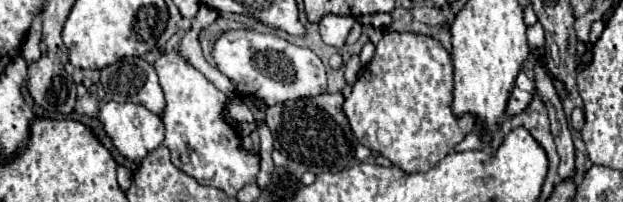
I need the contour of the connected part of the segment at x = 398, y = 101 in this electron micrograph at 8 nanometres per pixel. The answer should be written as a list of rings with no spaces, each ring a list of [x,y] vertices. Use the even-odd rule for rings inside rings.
[[[386,30],[380,43],[376,45],[376,53],[370,65],[354,83],[352,95],[344,101],[344,113],[356,139],[364,147],[370,147],[372,151],[388,157],[396,167],[404,169],[406,173],[424,173],[432,169],[440,159],[444,159],[454,149],[454,145],[460,143],[466,133],[470,133],[478,123],[474,117],[456,119],[452,115],[453,87],[451,56],[440,47],[438,41],[414,33]]]

